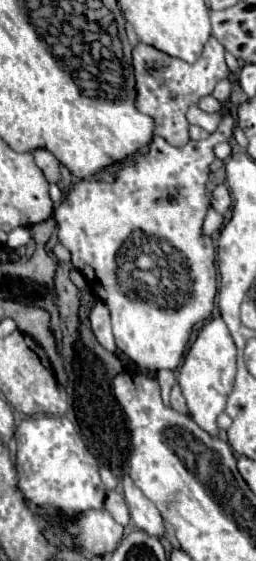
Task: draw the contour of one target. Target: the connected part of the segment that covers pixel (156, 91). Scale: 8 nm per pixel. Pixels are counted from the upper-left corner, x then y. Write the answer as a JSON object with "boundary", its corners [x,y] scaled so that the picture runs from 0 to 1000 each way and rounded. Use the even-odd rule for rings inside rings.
{"boundary":[[[840,64],[809,71],[785,103],[762,114],[660,100],[559,75],[543,75],[520,86],[520,125],[527,125],[527,160],[535,160],[527,193],[605,214],[598,242],[629,242],[676,260],[715,260],[738,250],[738,235],[730,235],[738,217],[723,210],[730,193],[746,185],[770,185],[785,171],[824,168],[840,150],[895,135],[895,121],[879,114],[871,93],[879,86]]]}

